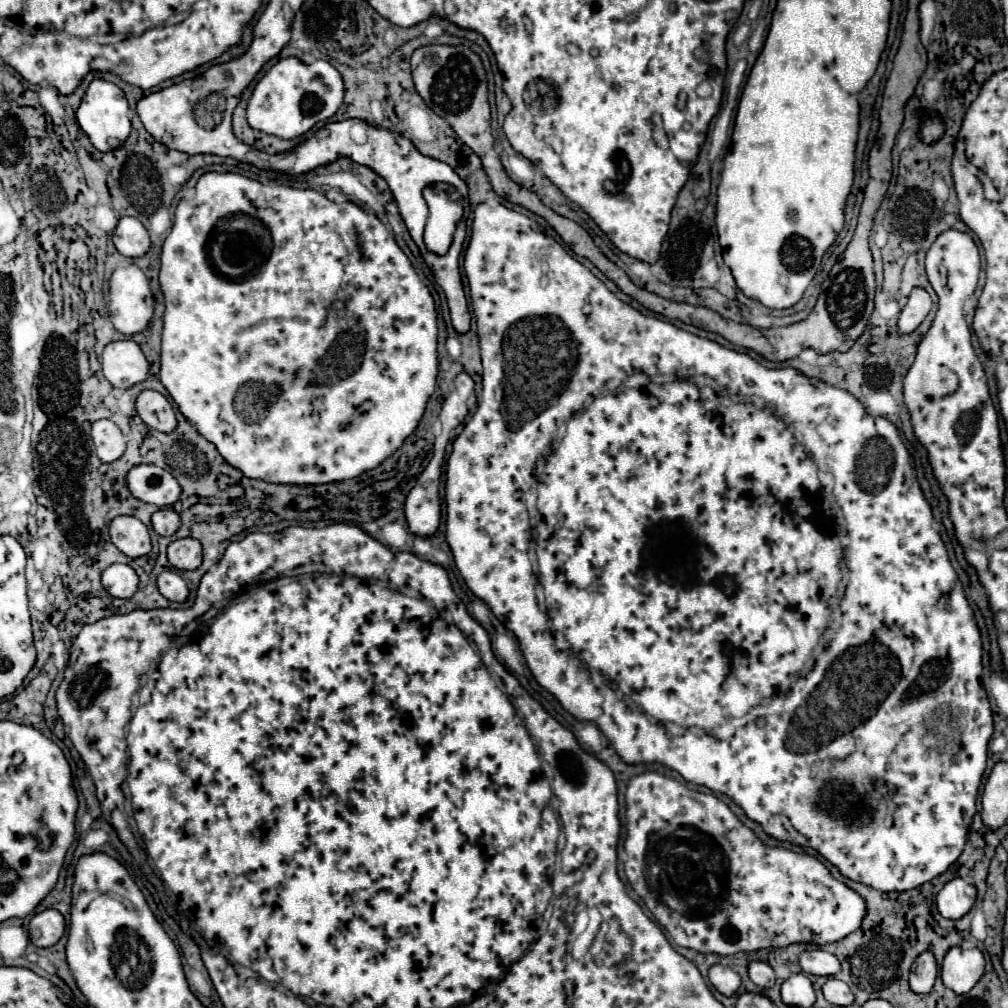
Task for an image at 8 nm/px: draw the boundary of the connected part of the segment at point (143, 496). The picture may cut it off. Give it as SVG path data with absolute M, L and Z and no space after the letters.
M134 465L126 475L126 487L132 495L144 503L158 507L172 505L180 497L178 481L164 469L156 465Z

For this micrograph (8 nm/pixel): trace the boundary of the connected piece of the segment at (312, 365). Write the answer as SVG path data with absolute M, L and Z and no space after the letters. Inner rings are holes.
M208 171L198 179L194 197L182 199L176 207L172 231L164 239L162 253L160 253L160 287L166 297L162 353L160 353L160 381L168 389L180 413L190 423L196 425L200 435L216 445L218 453L224 457L228 465L240 469L250 479L260 479L266 483L292 483L292 485L320 485L320 483L354 479L364 471L378 467L404 443L406 437L414 433L414 429L418 427L418 421L424 415L426 401L436 389L438 327L434 299L428 287L416 275L404 251L396 245L386 225L376 215L366 213L360 205L352 201L338 205L314 189L264 185L240 173ZM232 211L242 211L246 215L254 215L262 219L272 231L272 241L274 241L272 253L264 269L242 283L216 277L208 267L206 253L204 253L204 241L210 229L220 217Z

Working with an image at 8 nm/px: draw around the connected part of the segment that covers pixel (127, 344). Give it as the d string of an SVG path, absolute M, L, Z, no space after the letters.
M112 341L102 353L104 377L120 389L132 387L148 377L148 361L134 341Z

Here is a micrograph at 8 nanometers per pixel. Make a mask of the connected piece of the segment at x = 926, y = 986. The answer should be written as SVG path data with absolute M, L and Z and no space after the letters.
M930 951L918 955L910 967L910 989L914 993L930 993L938 975L936 959Z

